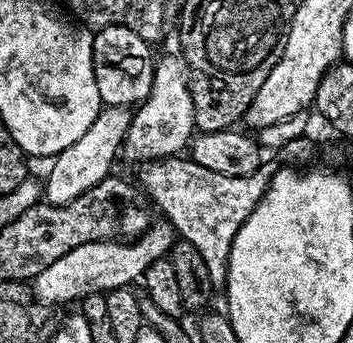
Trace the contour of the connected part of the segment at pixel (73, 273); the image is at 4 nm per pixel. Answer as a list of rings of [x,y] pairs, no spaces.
[[[165,220],[155,221],[146,233],[133,240],[111,240],[108,242],[89,242],[80,244],[80,248],[72,248],[60,260],[48,264],[44,272],[40,272],[32,280],[32,293],[47,306],[57,307],[57,302],[80,300],[88,294],[96,294],[115,290],[121,286],[130,286],[143,277],[146,269],[153,261],[167,257],[171,246],[176,241],[176,231]]]

